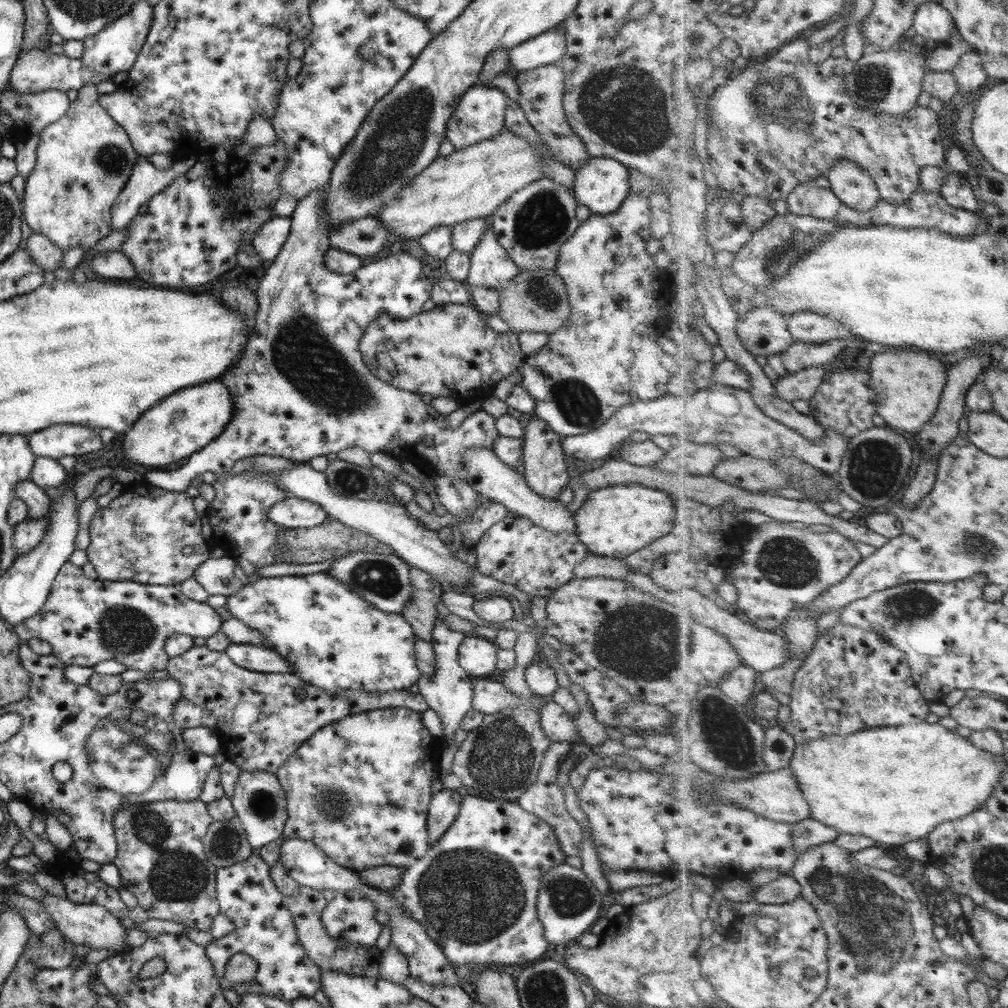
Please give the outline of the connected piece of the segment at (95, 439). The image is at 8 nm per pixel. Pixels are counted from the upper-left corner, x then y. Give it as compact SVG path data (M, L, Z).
M77 424L49 426L26 436L26 441L33 457L55 460L63 456L80 456L101 448L97 431Z

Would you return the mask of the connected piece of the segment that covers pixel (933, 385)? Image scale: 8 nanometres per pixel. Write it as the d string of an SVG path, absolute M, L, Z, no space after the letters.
M893 348L881 354L875 354L869 366L873 386L881 400L881 416L886 426L899 428L907 432L919 432L933 418L939 408L943 388L947 384L945 366L921 350L911 348Z

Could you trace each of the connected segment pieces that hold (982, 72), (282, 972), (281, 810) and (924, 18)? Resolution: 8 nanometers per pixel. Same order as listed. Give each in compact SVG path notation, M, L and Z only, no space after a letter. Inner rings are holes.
M977 51L970 52L961 58L952 72L959 83L962 97L981 88L990 77Z
M251 854L241 862L217 868L215 878L219 913L226 916L235 926L233 931L222 938L213 938L211 943L204 947L222 990L233 990L237 995L265 995L283 1002L291 1002L301 997L311 998L320 987L320 971L297 941L293 919L280 903L269 867L262 862L259 855ZM238 952L250 956L256 962L256 973L249 982L234 983L224 977L226 962Z
M241 771L237 775L230 802L236 814L235 819L241 821L251 848L261 848L282 835L286 819L286 798L274 774Z
M931 1L917 9L914 27L931 45L937 41L951 42L953 32L958 30L953 20L952 14L944 6Z

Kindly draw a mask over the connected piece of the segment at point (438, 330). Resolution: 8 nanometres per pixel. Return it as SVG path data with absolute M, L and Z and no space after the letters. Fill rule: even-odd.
M453 303L435 305L406 320L394 320L380 315L363 331L358 342L358 351L371 374L383 382L418 395L425 393L432 397L449 396L455 400L457 406L483 402L485 398L489 398L495 384L518 370L525 357L519 350L515 333L495 333L485 325L482 314L474 306ZM384 363L389 365L393 375L383 370L381 366Z

